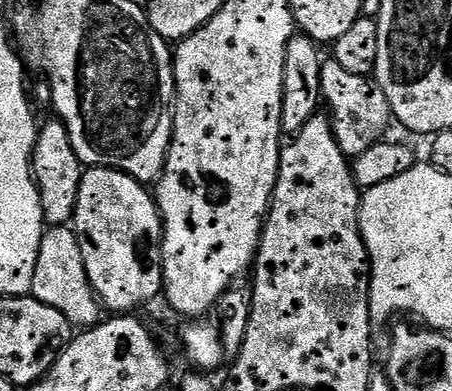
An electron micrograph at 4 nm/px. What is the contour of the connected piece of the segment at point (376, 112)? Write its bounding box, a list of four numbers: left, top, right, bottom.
[322,58,394,158]

